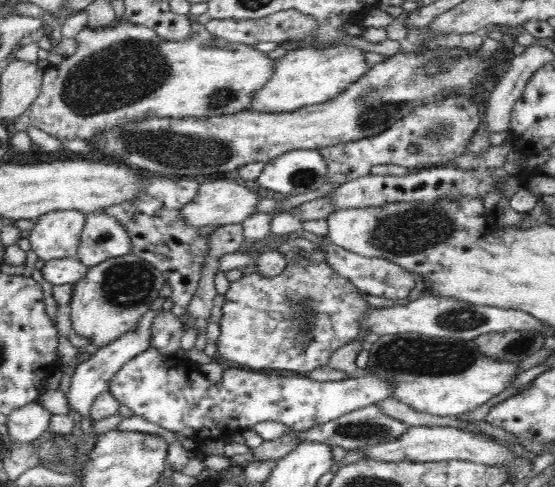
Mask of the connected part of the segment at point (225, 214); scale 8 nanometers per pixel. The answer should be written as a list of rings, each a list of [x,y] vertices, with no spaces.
[[[211,178],[208,183],[200,184],[195,198],[181,209],[179,217],[192,227],[206,227],[206,225],[219,225],[237,223],[241,224],[248,216],[255,214],[256,204],[261,198],[254,191],[243,187],[239,180],[216,180]]]

